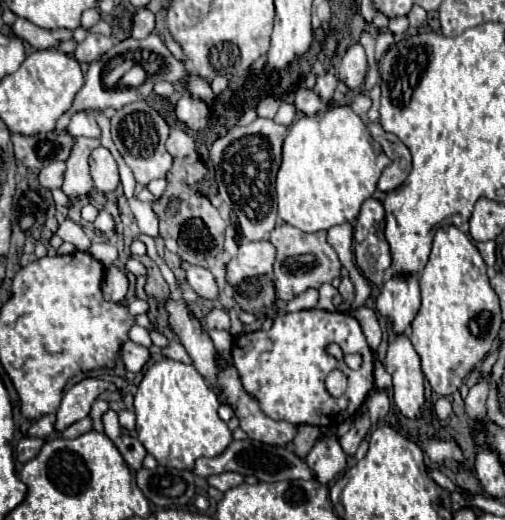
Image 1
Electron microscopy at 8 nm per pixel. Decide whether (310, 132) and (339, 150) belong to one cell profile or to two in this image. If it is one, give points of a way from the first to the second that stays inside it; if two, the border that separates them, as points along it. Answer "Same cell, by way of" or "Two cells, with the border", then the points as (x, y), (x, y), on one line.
Same cell, by way of (321, 147)

